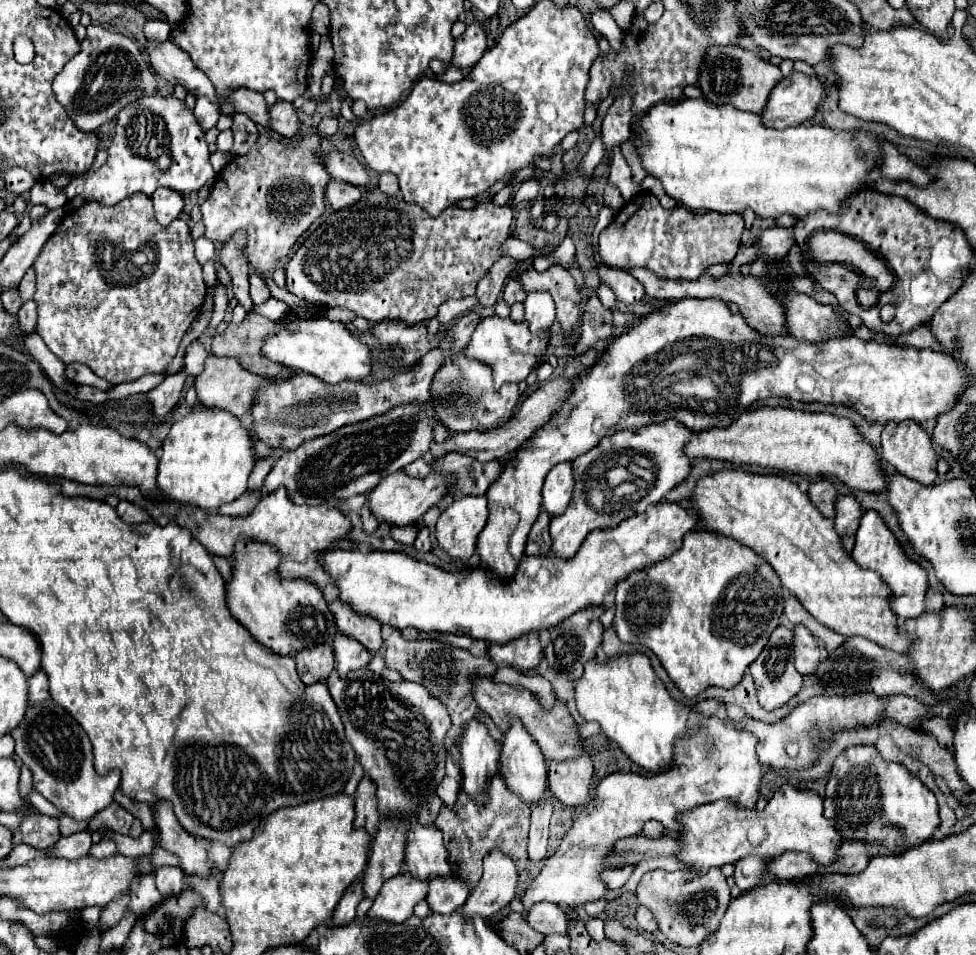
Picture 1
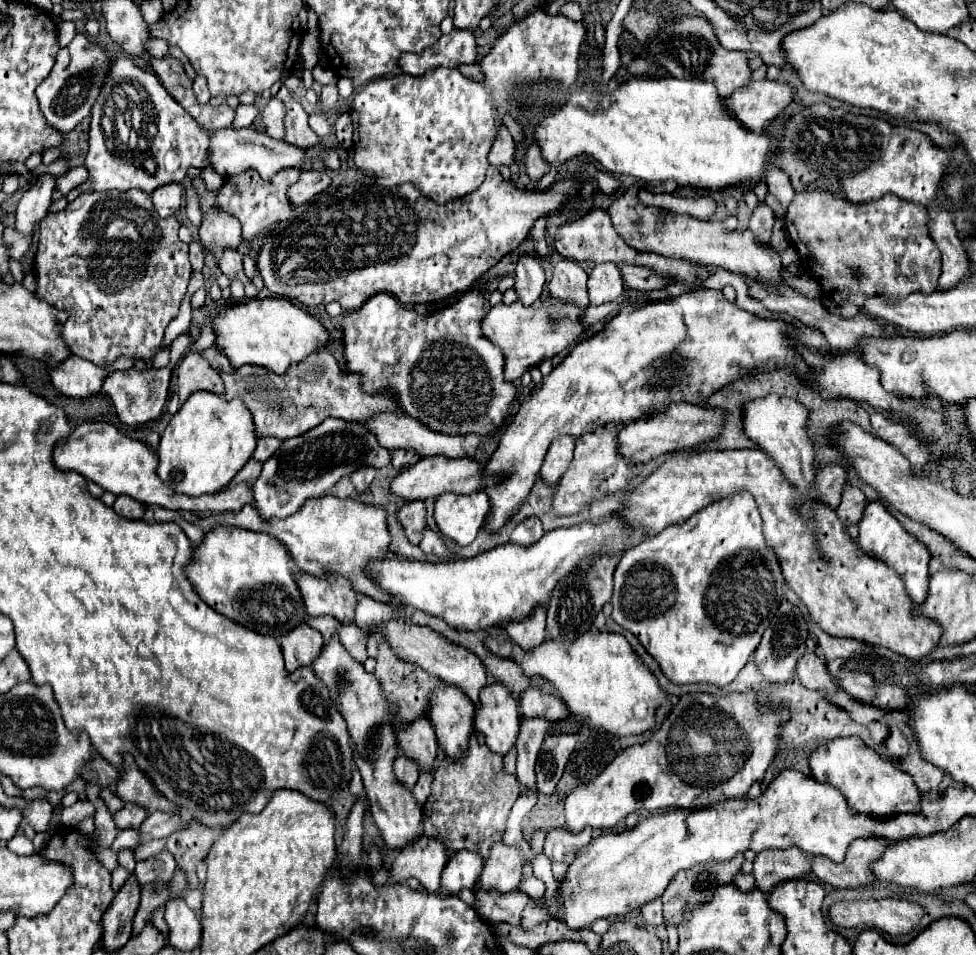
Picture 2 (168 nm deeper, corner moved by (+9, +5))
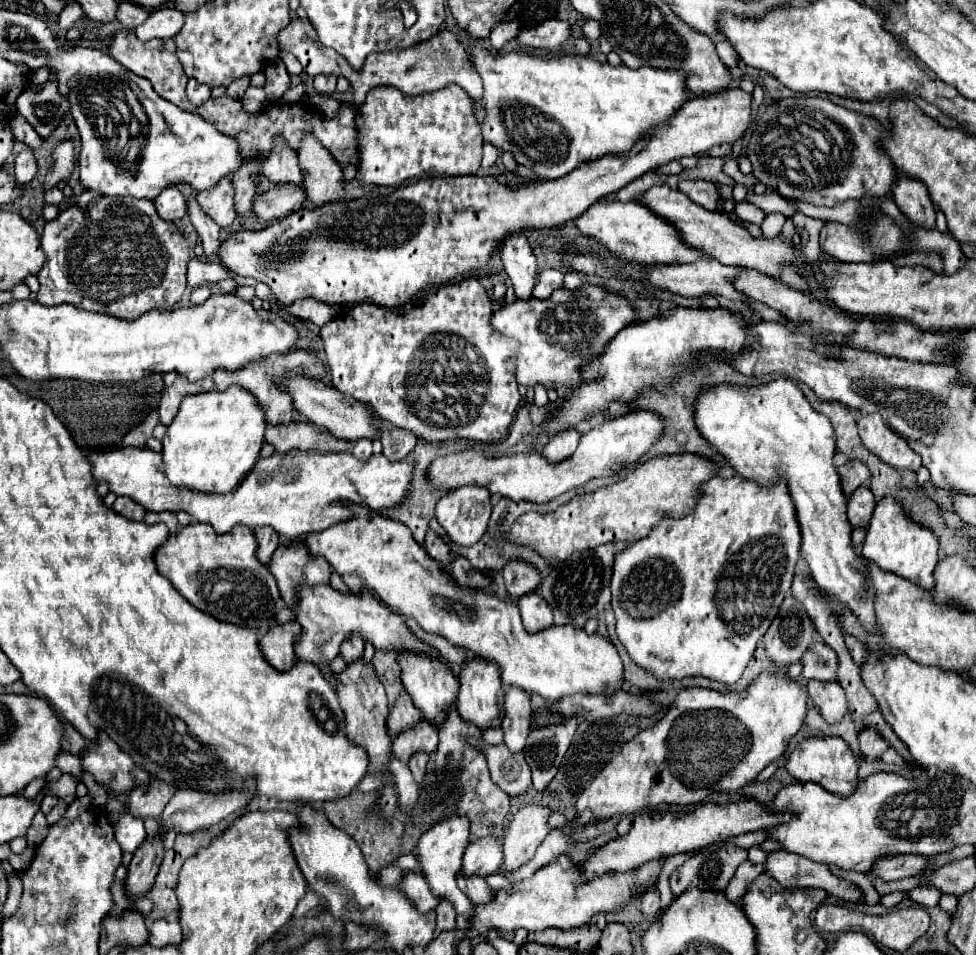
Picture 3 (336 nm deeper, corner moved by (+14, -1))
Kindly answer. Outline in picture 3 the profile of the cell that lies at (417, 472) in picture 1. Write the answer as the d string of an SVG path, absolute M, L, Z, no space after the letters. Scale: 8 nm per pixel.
M388 426L382 432L380 440L382 440L382 446L384 446L382 454L390 460L402 460L418 444L418 438L414 434L410 434L410 430L402 430L402 428L396 428L396 426Z

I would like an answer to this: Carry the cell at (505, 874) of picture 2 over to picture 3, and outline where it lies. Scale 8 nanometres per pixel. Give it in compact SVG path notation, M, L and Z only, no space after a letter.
M542 804L524 806L514 814L504 836L504 864L500 868L502 872L516 870L534 856L536 848L552 832L548 826L550 816L552 808Z

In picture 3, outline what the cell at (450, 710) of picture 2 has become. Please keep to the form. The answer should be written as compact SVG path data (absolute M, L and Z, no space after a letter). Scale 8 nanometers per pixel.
M400 650L400 652L396 652L396 658L402 668L402 684L408 690L408 694L412 696L414 706L418 706L418 710L424 714L424 718L430 718L430 722L440 726L444 722L442 710L446 710L446 706L454 706L456 696L458 696L458 688L460 688L458 678L454 676L452 668L448 666L446 660L434 658L424 652Z

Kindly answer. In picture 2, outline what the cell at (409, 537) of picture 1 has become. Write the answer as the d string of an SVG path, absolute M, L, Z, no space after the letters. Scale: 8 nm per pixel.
M409 502L397 510L397 522L403 526L405 536L411 544L419 544L421 532L425 528L425 504L423 502Z

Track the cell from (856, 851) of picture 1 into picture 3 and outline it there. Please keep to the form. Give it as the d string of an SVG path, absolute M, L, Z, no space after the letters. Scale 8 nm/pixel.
M890 856L890 858L880 858L872 870L874 876L884 878L886 882L892 880L902 880L908 876L922 874L930 866L930 858L924 856Z

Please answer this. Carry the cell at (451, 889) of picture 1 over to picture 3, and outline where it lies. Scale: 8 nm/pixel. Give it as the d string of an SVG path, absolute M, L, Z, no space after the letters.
M480 838L470 842L464 856L464 876L488 876L502 866L502 838Z

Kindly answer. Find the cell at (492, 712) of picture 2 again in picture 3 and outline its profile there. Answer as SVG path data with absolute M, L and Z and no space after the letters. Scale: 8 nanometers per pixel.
M474 654L468 656L466 666L462 666L460 674L460 692L458 692L458 700L456 700L456 710L458 714L466 720L476 724L480 730L492 728L492 726L500 726L502 724L502 700L504 700L504 690L502 690L502 680L500 680L500 672L498 666L494 666L494 662L486 662L484 658L478 658Z

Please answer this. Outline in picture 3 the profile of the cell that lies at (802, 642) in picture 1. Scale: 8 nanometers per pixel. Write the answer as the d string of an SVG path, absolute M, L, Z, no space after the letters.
M808 682L808 694L814 706L820 710L826 722L834 724L844 718L848 712L848 700L846 692L840 686L840 682Z

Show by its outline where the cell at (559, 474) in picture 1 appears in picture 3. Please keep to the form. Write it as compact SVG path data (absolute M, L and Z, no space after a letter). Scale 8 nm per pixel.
M562 430L562 434L556 434L556 438L548 440L542 454L546 454L546 458L552 462L560 462L574 452L578 442L580 442L578 430Z

